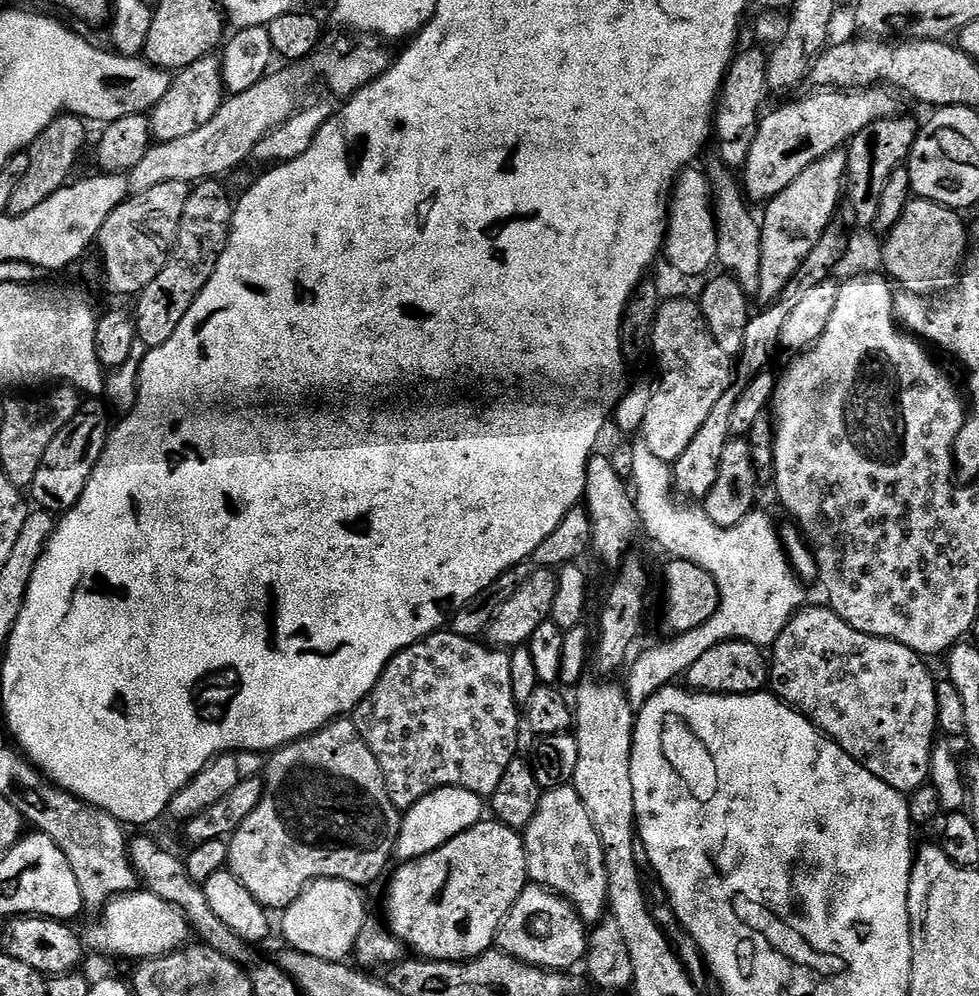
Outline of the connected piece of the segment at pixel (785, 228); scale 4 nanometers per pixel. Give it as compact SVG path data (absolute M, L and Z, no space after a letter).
M837 150L826 154L826 158L818 158L814 166L806 166L782 194L769 200L763 209L762 227L762 266L760 267L759 299L771 302L777 294L794 278L798 266L802 266L802 258L810 254L810 250L818 243L818 238L833 223L832 211L836 203L842 200L842 185L848 171L848 153Z

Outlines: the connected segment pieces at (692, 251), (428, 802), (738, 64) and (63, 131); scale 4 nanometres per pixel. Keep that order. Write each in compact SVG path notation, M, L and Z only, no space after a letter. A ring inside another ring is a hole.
M693 166L685 168L676 178L670 193L670 203L668 206L668 234L664 237L664 247L662 249L663 259L668 259L668 264L680 276L704 276L716 264L716 213L714 211L714 201L712 198L711 183L703 171L699 172L699 167Z
M439 788L426 794L403 813L400 821L400 837L396 843L395 859L400 862L417 860L434 850L438 850L450 838L458 838L466 830L481 823L486 816L485 797L465 788Z
M740 52L724 75L724 84L720 88L720 99L714 117L714 148L716 144L715 159L729 170L743 170L746 158L750 158L750 146L754 146L754 138L758 134L758 126L762 119L760 107L770 99L766 82L767 66L767 55L745 56Z
M65 114L59 116L54 122L50 122L50 126L46 126L46 130L38 134L32 147L27 149L30 167L26 170L22 183L15 188L13 196L10 197L7 215L30 214L34 206L46 202L50 194L54 194L59 188L69 183L71 176L68 175L75 170L76 159L84 148L84 128L86 128L85 121L80 117Z

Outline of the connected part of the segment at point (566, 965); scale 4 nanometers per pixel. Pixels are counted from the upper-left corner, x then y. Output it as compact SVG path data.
M529 883L522 890L518 902L508 911L508 916L498 933L499 947L514 958L538 968L562 972L572 970L576 963L583 961L588 954L590 932L584 919L576 911L576 905L555 892Z

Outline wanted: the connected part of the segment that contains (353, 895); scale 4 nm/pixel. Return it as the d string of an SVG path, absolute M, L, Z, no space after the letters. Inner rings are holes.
M315 880L303 894L283 909L284 921L278 928L284 931L289 949L314 958L344 962L355 953L358 934L366 919L361 889L345 880Z

